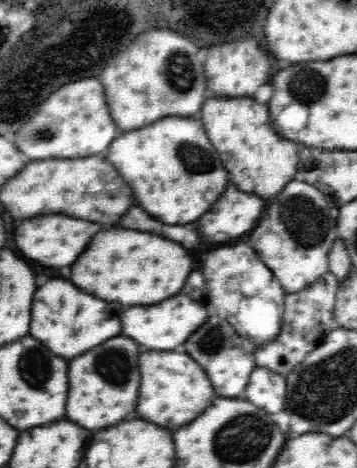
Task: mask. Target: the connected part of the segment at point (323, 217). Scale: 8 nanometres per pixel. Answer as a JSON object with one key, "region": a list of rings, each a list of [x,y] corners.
{"region":[[[297,177],[293,178],[267,203],[262,216],[261,222],[251,231],[249,242],[271,272],[274,272],[275,278],[279,279],[285,294],[301,293],[330,270],[328,252],[333,242],[341,237],[338,232],[338,209],[328,203],[317,187],[299,181]]]}

